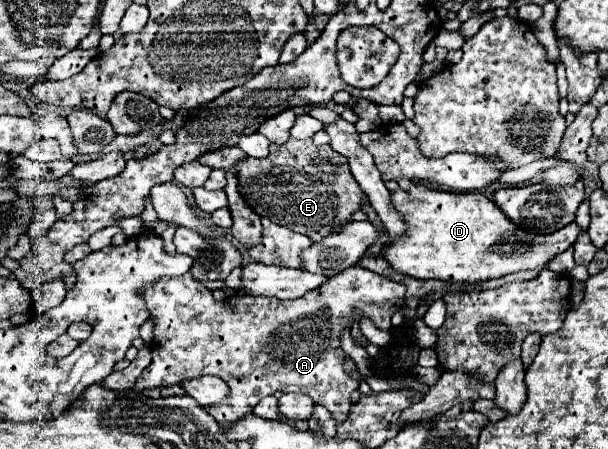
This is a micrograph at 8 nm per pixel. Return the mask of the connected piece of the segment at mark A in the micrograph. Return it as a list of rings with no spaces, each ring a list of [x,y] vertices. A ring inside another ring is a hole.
[[[351,266],[327,280],[327,284],[323,284],[323,288],[317,288],[317,292],[311,290],[297,300],[235,294],[221,302],[215,302],[211,290],[195,282],[191,274],[163,276],[151,286],[145,286],[141,290],[141,298],[145,300],[155,320],[155,336],[151,342],[153,360],[135,382],[133,392],[143,392],[149,388],[161,390],[165,386],[181,384],[203,374],[215,374],[223,378],[231,388],[231,394],[223,404],[207,406],[207,412],[221,424],[227,424],[227,420],[235,420],[235,416],[251,414],[261,398],[277,390],[307,394],[309,398],[313,398],[313,402],[327,406],[337,422],[343,422],[351,406],[351,394],[357,390],[359,380],[345,374],[341,366],[345,354],[339,348],[339,332],[341,328],[345,328],[345,322],[349,322],[349,312],[353,308],[361,310],[363,316],[369,316],[377,328],[389,330],[391,316],[405,304],[405,286],[387,280],[367,268]]]

